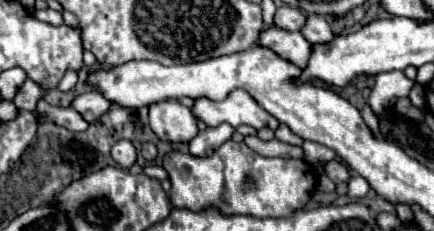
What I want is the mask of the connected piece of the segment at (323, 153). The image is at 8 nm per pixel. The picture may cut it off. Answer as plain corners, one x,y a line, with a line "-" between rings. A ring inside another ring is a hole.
305,141
303,143
303,151
305,151
305,159
313,165
317,161
333,161
337,155
333,149
323,147
321,143
313,143
313,141

